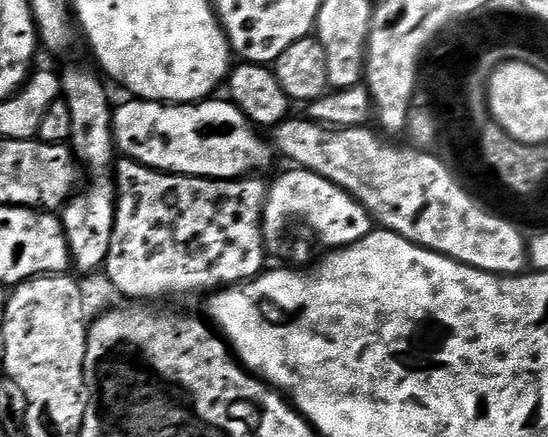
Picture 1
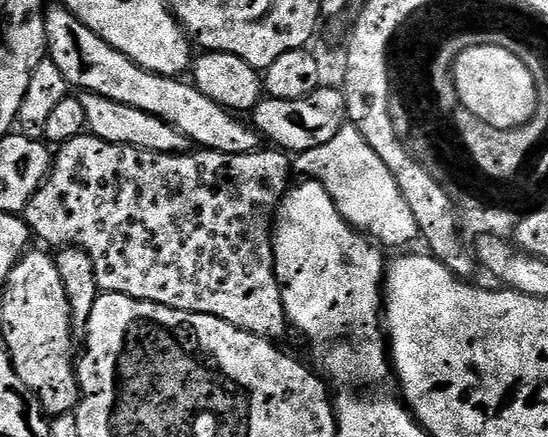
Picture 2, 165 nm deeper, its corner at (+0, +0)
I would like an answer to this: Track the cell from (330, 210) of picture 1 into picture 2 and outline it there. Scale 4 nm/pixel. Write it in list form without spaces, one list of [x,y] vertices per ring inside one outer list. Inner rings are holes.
[[[345,123],[342,130],[338,130],[338,134],[334,134],[334,138],[330,138],[330,142],[326,142],[326,146],[314,146],[314,150],[306,150],[299,153],[294,160],[294,168],[301,172],[301,177],[317,180],[330,194],[330,198],[334,202],[334,206],[338,206],[338,214],[342,214],[342,218],[357,232],[364,233],[365,236],[373,241],[379,242],[385,249],[400,248],[403,244],[412,244],[418,240],[420,231],[418,230],[418,222],[414,222],[414,214],[410,211],[410,206],[406,202],[406,198],[402,198],[402,190],[398,190],[398,182],[394,182],[394,174],[390,174],[386,162],[382,162],[382,158],[378,158],[378,154],[374,154],[374,150],[370,150],[370,146],[366,146],[366,138],[362,138],[362,134],[358,134],[358,130],[353,124]]]

